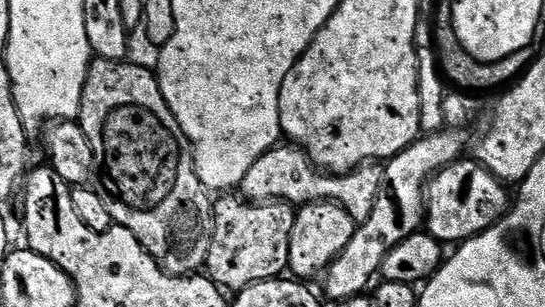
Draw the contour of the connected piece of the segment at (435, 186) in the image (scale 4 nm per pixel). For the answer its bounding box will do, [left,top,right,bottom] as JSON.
[425,160,512,244]

